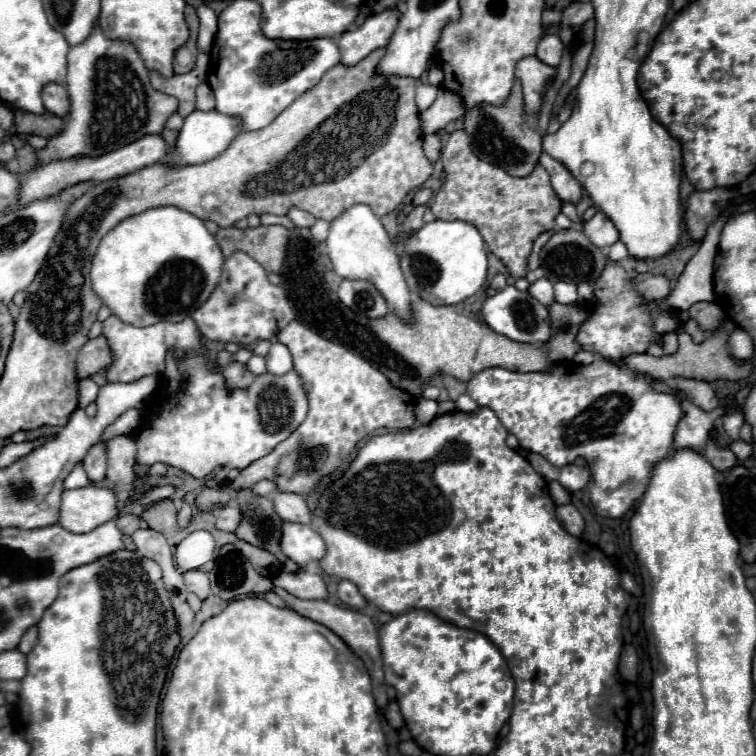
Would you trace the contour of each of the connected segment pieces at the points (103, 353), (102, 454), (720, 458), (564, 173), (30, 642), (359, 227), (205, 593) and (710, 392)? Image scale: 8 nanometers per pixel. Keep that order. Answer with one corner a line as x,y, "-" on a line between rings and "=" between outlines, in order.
103,335
89,339
81,351
79,351
79,359
77,359
77,377
85,379
91,377
93,373
99,373
103,369
107,369
107,365
111,365
113,361
113,353
109,349
109,343
=
99,441
89,449
81,465
87,471
89,481
99,481
105,477
105,465
107,465
107,441
=
710,437
704,455
717,471
725,471
738,464
735,454
730,449
718,447
=
541,153
539,163
547,169
549,177
551,177
551,187
555,191
555,195
563,201
563,203
579,203
581,199
581,185
579,181
571,175
571,171
557,159
553,159
547,153
=
31,627
31,629
27,629
27,633
23,635
23,639
21,639
21,643
19,643
19,651
29,653
31,647
35,647
35,643
37,643
37,627
=
355,205
347,209
339,219
331,221
331,231
325,241
325,253
333,261
333,271
341,275
343,279
363,279
375,285
375,289
383,295
391,311
403,319
413,321
411,303
419,297
407,287
405,277
399,267
399,247
385,231
381,219
367,207
367,205
=
195,569
195,571
183,573
183,579
185,579
187,591
195,593
201,601
205,601
211,595
211,585
209,585
209,575
207,573
=
675,379
676,388
686,394
686,396
704,411
712,411
720,402
719,397
706,381
693,379

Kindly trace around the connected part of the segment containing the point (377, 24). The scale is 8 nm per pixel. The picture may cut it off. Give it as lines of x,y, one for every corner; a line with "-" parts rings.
387,9
383,13
371,15
361,27
355,31
343,33
337,39
337,47
341,51
341,63
351,67
365,59
371,51
385,47
387,39
391,39
395,31
395,23
399,23
399,9

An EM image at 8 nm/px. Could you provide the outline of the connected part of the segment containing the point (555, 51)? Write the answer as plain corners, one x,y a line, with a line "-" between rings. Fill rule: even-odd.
557,25
551,27
543,39
539,41
539,47
537,47
537,59
541,59
543,63
547,65
553,65
557,67
559,61
561,61
561,55
563,55
563,43
557,35

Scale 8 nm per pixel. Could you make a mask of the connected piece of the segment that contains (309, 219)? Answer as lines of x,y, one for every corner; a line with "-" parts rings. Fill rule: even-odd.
291,209
289,213
287,213
287,217
297,225
297,227
311,227
313,223
315,223
315,217
311,215
311,213
307,213
307,211
303,211
303,209

